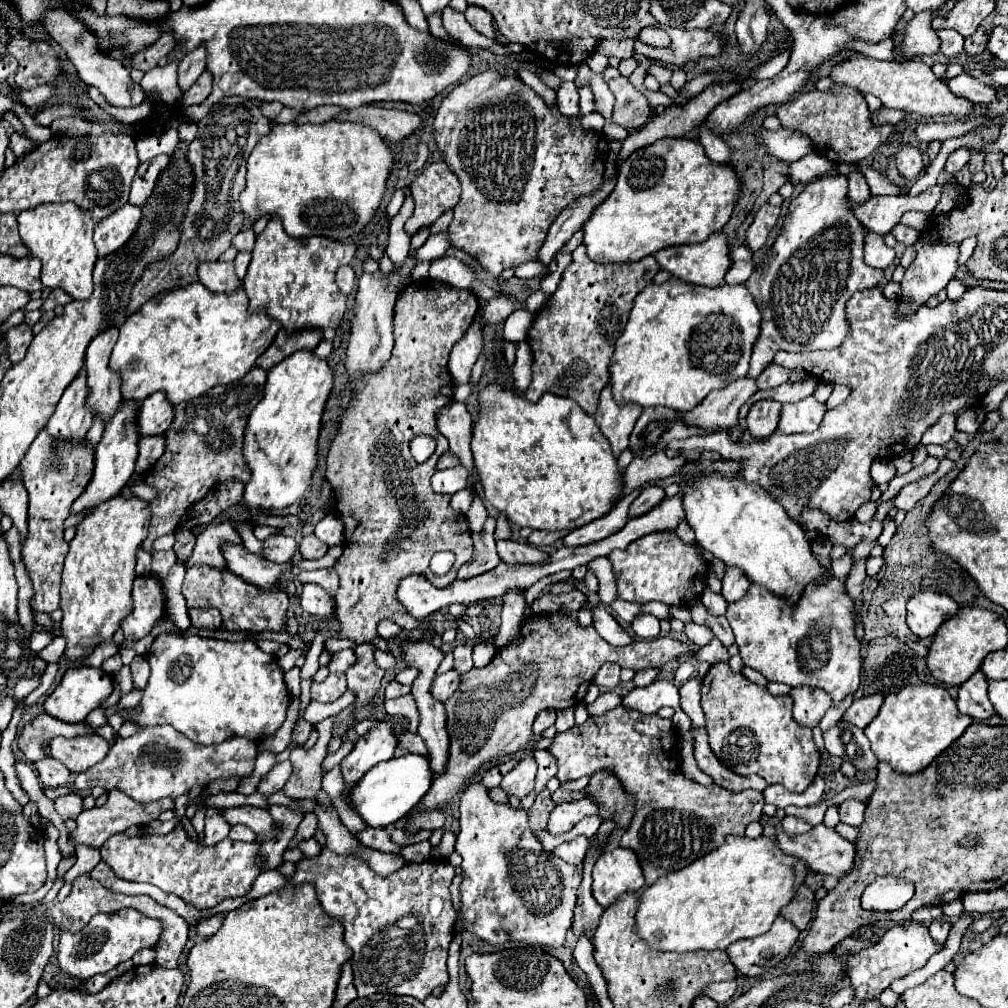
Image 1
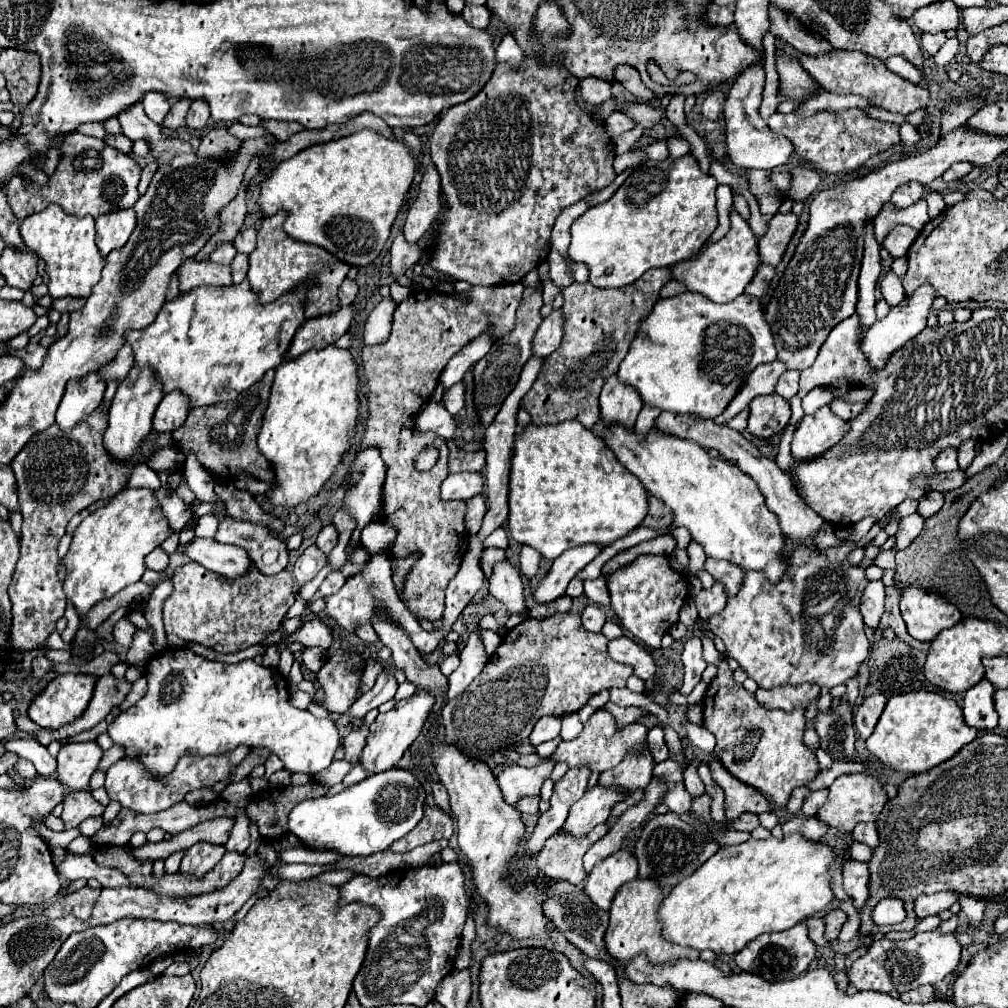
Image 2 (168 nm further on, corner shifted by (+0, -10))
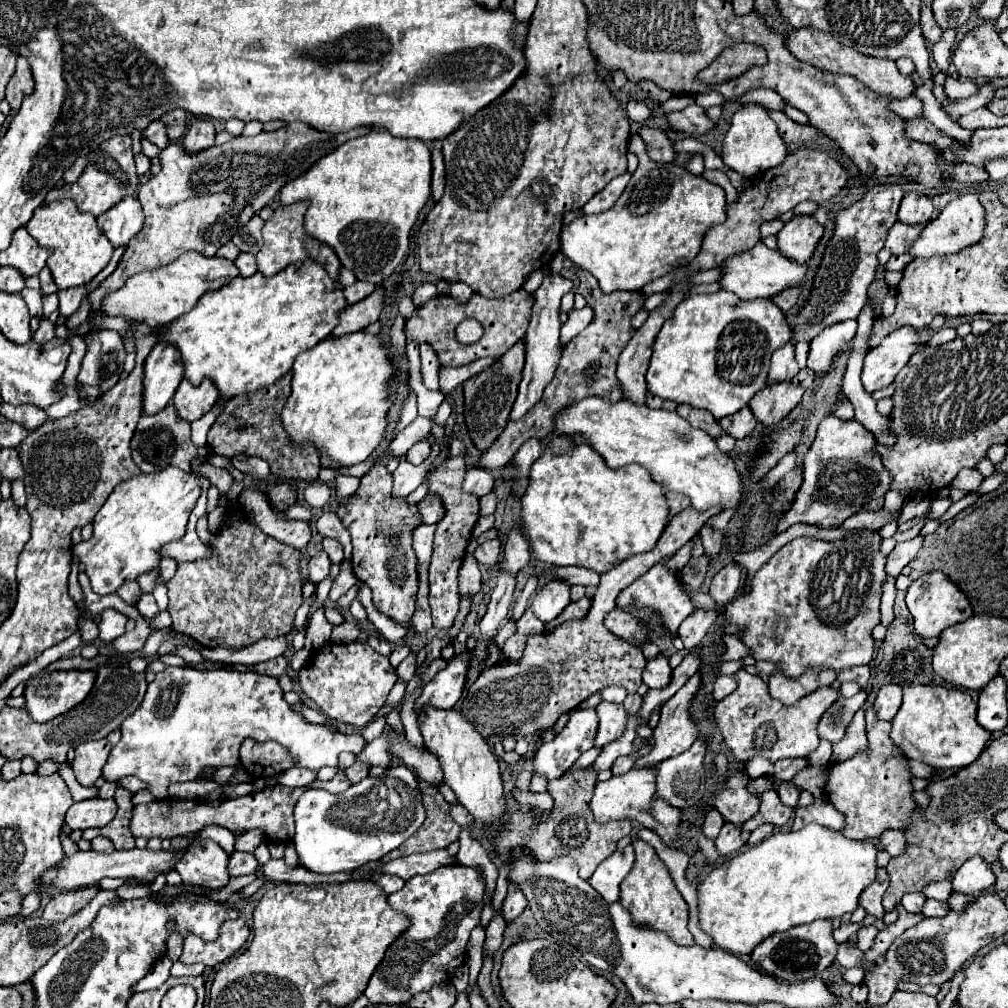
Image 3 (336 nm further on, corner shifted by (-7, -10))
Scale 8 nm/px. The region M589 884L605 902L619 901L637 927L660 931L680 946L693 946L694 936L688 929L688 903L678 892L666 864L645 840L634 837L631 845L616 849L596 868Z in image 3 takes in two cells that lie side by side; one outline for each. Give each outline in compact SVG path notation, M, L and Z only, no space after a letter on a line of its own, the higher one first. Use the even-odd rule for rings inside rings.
M634 837L631 845L636 859L631 872L622 881L620 904L625 911L629 912L632 923L637 927L648 927L660 931L680 946L693 946L694 936L688 929L688 903L678 892L668 867L660 859L655 848L645 840Z
M632 845L624 849L616 849L611 856L605 858L589 878L589 884L607 903L618 902L622 881L635 864L635 853Z

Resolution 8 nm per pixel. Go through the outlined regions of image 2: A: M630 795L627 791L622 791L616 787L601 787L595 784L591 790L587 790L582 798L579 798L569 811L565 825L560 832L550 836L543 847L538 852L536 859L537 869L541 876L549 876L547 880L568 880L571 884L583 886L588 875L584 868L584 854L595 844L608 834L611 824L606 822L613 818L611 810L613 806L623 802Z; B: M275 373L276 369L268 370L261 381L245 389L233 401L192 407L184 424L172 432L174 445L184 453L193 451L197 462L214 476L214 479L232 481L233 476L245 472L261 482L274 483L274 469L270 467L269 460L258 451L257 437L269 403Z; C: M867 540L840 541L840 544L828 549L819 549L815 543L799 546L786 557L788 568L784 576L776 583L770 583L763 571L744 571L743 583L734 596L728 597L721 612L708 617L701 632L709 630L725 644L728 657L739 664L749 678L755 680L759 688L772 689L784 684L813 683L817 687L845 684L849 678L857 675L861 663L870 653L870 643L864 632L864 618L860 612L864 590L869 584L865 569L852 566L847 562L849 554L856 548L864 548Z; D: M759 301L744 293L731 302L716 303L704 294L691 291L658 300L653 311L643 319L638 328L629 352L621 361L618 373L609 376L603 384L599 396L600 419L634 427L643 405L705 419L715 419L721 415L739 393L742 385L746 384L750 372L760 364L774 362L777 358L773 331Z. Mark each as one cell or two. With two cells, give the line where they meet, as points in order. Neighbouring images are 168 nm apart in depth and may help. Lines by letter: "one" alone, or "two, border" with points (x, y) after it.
A: two, border (605, 823), (601, 822), (581, 836), (569, 834), (562, 829)
B: one
C: one
D: two, border (618, 373), (617, 377), (622, 382), (633, 387), (640, 395), (644, 404)

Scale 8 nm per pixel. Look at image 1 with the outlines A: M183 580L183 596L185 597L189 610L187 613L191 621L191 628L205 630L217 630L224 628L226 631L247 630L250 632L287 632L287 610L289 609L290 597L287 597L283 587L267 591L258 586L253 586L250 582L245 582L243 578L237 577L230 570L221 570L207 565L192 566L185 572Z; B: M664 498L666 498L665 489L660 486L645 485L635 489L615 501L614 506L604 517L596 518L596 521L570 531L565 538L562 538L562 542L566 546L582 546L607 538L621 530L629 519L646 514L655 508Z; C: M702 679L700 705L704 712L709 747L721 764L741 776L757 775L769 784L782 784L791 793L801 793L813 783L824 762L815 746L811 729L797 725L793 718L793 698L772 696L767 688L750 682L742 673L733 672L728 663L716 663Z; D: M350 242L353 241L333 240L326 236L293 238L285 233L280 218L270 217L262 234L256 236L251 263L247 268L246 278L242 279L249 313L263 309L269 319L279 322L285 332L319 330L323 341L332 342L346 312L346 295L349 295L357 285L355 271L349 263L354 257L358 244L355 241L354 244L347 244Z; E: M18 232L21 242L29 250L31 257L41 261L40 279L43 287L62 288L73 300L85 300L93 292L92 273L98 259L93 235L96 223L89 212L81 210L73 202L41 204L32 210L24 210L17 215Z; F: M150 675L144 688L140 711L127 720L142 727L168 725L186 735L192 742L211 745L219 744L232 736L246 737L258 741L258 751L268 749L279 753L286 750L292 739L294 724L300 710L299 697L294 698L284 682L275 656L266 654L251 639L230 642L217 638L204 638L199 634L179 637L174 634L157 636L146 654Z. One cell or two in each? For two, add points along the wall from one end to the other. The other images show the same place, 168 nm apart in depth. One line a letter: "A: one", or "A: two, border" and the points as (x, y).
A: two, border (189, 608), (214, 607), (220, 613), (222, 627)
B: two, border (642, 488), (628, 507), (627, 514), (629, 518)
C: one
D: two, border (348, 265), (341, 265), (336, 270), (334, 276), (337, 287), (345, 295)
E: one
F: two, border (292, 697), (286, 709), (286, 716), (276, 731), (271, 735), (262, 737), (258, 741)

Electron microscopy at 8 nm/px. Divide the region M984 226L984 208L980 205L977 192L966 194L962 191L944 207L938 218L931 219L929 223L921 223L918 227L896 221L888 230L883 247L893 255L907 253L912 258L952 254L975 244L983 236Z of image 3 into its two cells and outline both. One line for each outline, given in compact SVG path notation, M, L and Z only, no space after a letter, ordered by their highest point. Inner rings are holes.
M962 191L960 196L951 200L944 207L938 218L931 219L926 227L922 228L918 238L908 247L907 254L910 254L912 258L928 258L959 252L963 248L975 244L983 236L984 226L984 208L980 205L977 192L966 194L965 191Z
M896 221L892 228L888 230L883 247L890 250L893 255L907 253L908 247L918 238L922 228L926 227L926 225L927 223L921 223L920 227L918 227Z

